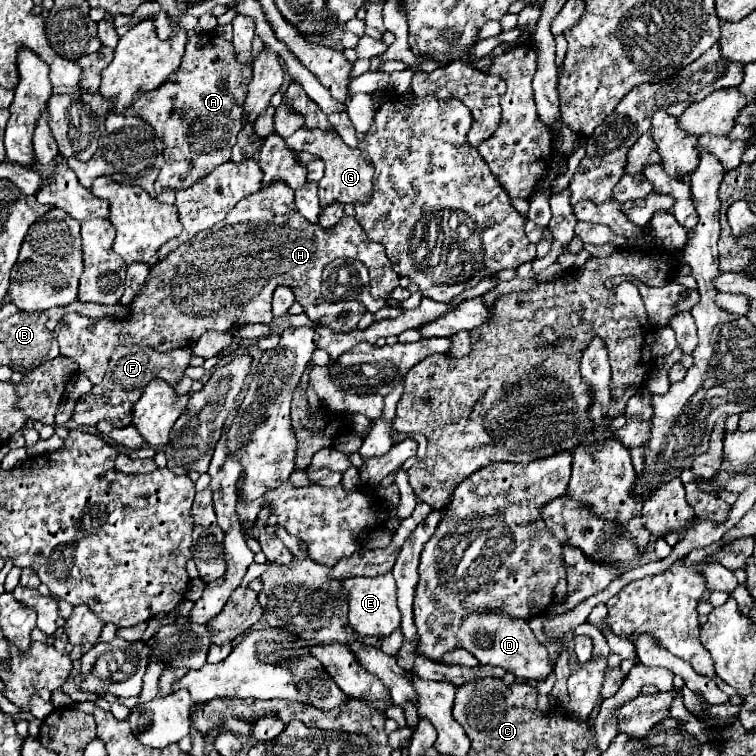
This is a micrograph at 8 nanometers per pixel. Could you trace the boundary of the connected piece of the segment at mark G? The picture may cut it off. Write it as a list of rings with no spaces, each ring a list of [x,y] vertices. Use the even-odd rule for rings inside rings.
[[[299,128],[295,134],[291,134],[289,138],[285,138],[287,148],[291,150],[305,150],[313,156],[317,156],[319,160],[323,160],[325,164],[325,176],[319,180],[319,198],[321,198],[321,208],[339,202],[339,204],[365,204],[367,200],[371,200],[371,192],[373,192],[373,168],[363,160],[361,152],[357,148],[349,148],[339,134],[335,132],[323,132],[319,128],[315,130],[305,130]]]

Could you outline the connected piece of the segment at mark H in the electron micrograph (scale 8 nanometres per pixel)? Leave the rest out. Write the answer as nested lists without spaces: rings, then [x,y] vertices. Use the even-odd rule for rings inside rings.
[[[273,184],[271,188],[263,188],[261,192],[255,192],[255,196],[247,196],[235,208],[227,214],[227,218],[215,228],[209,228],[207,232],[199,232],[199,236],[187,240],[177,250],[169,252],[167,258],[159,260],[147,278],[147,284],[139,296],[135,296],[131,308],[131,320],[119,322],[119,320],[91,320],[81,314],[65,314],[57,328],[57,342],[61,348],[61,354],[69,360],[75,360],[79,364],[79,372],[85,374],[93,384],[101,384],[103,376],[107,374],[107,364],[111,360],[111,354],[121,344],[137,344],[145,348],[153,348],[157,352],[169,352],[177,348],[189,348],[189,342],[197,342],[201,334],[207,330],[231,330],[249,322],[261,322],[271,324],[271,294],[279,284],[291,286],[297,302],[305,308],[305,314],[315,320],[323,322],[329,328],[339,328],[339,324],[345,324],[345,330],[351,330],[357,326],[357,322],[363,316],[363,306],[355,302],[325,302],[321,298],[321,272],[323,268],[335,260],[335,258],[351,258],[359,260],[371,276],[371,294],[375,298],[385,298],[391,294],[395,286],[399,286],[399,276],[393,272],[383,244],[369,242],[365,230],[359,226],[359,222],[351,216],[343,216],[341,222],[331,228],[323,230],[317,224],[307,222],[299,212],[293,208],[293,192],[287,188],[287,184]],[[341,314],[347,314],[349,320],[337,320]]]

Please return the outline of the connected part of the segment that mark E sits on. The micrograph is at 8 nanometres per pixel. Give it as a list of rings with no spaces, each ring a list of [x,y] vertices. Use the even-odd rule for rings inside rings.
[[[393,574],[375,578],[353,576],[343,580],[343,590],[349,594],[349,624],[359,636],[389,636],[401,624],[401,612],[397,608],[397,586]]]

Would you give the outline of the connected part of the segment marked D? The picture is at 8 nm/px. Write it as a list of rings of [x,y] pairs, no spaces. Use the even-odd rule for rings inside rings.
[[[471,612],[463,618],[457,632],[457,644],[469,650],[479,664],[501,666],[507,672],[513,672],[519,680],[543,680],[553,668],[549,664],[549,654],[543,644],[533,636],[527,620],[515,620],[503,612]]]

